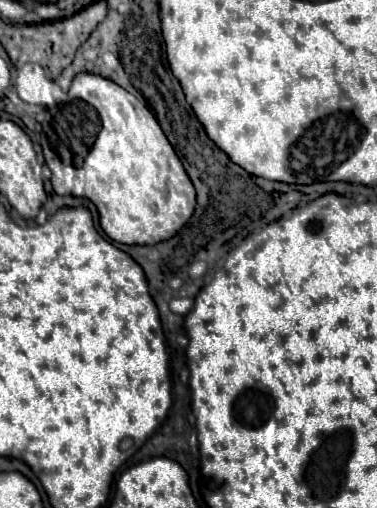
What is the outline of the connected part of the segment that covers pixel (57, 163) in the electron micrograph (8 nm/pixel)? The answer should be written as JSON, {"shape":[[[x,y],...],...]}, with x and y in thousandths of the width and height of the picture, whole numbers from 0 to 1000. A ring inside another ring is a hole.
{"shape":[[[204,146],[204,150],[194,154],[194,165],[188,165],[183,181],[178,181],[178,205],[167,209],[162,220],[167,220],[172,240],[178,240],[178,272],[183,272],[183,287],[188,287],[194,303],[199,303],[204,311],[220,315],[220,327],[215,327],[215,331],[199,331],[199,319],[183,319],[178,325],[172,325],[172,319],[162,319],[156,307],[141,299],[141,283],[130,280],[125,264],[114,264],[114,268],[109,268],[109,287],[114,287],[119,319],[125,319],[125,327],[130,327],[135,339],[141,339],[141,346],[135,346],[141,374],[146,374],[151,382],[162,382],[162,386],[167,386],[167,382],[183,382],[183,386],[210,386],[210,390],[231,390],[231,394],[241,394],[241,398],[252,402],[257,417],[263,417],[263,441],[268,441],[268,453],[273,453],[294,472],[305,472],[305,476],[316,476],[316,480],[406,484],[406,480],[422,480],[422,476],[432,476],[432,472],[459,469],[459,465],[464,465],[464,461],[469,461],[469,457],[475,457],[475,453],[480,453],[480,449],[507,433],[507,425],[512,425],[512,417],[517,417],[517,406],[523,406],[517,366],[512,366],[507,350],[496,346],[496,339],[491,339],[480,315],[469,311],[459,287],[448,283],[448,276],[443,276],[443,268],[432,264],[432,256],[427,256],[422,240],[411,236],[411,228],[406,228],[406,224],[395,220],[395,213],[390,213],[385,205],[374,205],[353,185],[342,185],[337,177],[316,173],[305,161],[294,161],[294,157],[273,154],[273,150],[257,150],[257,146]],[[231,276],[252,276],[241,291],[231,291]]]}

